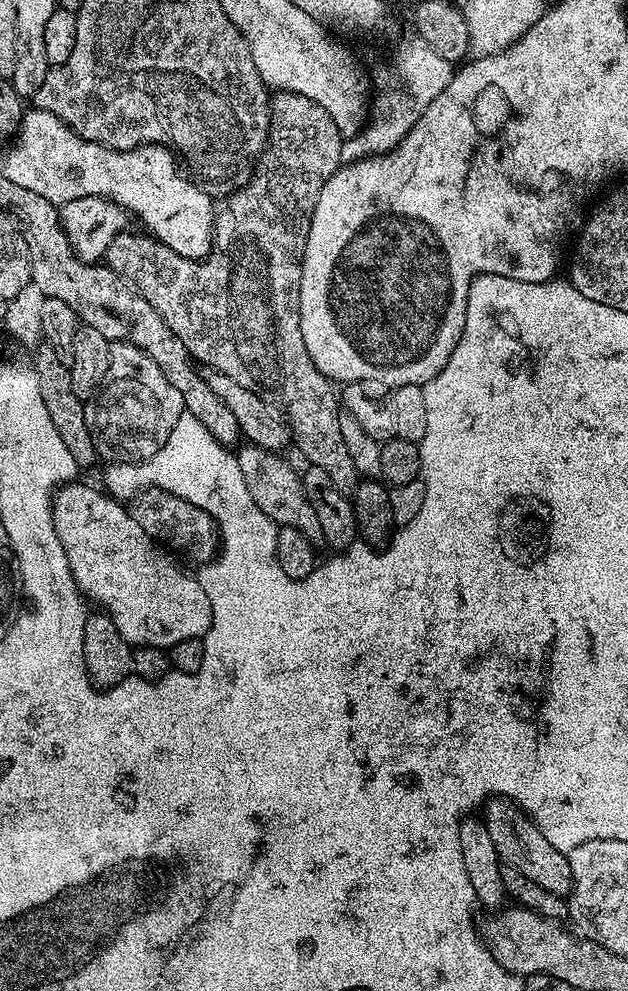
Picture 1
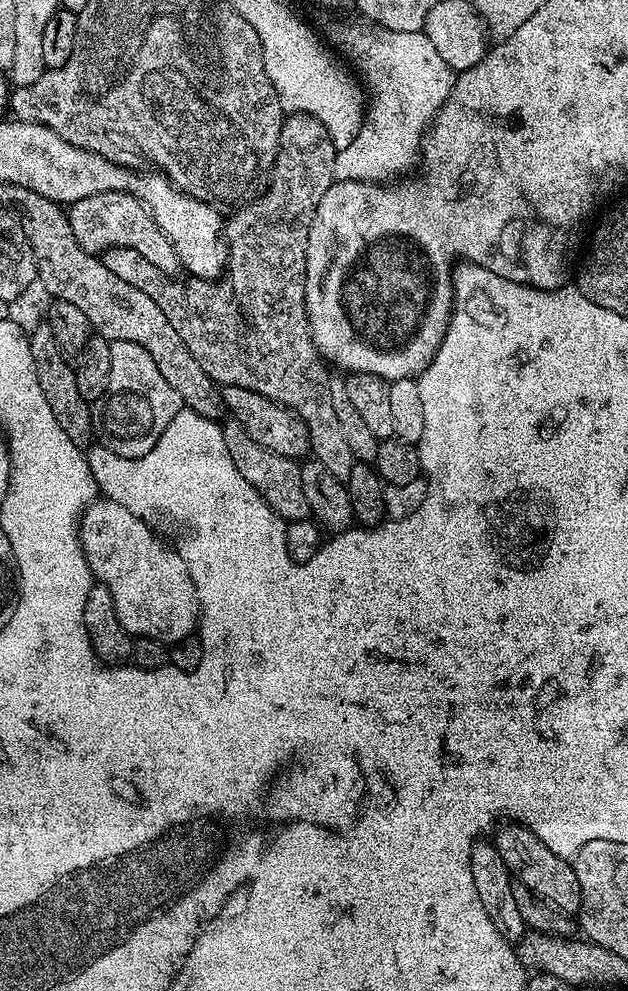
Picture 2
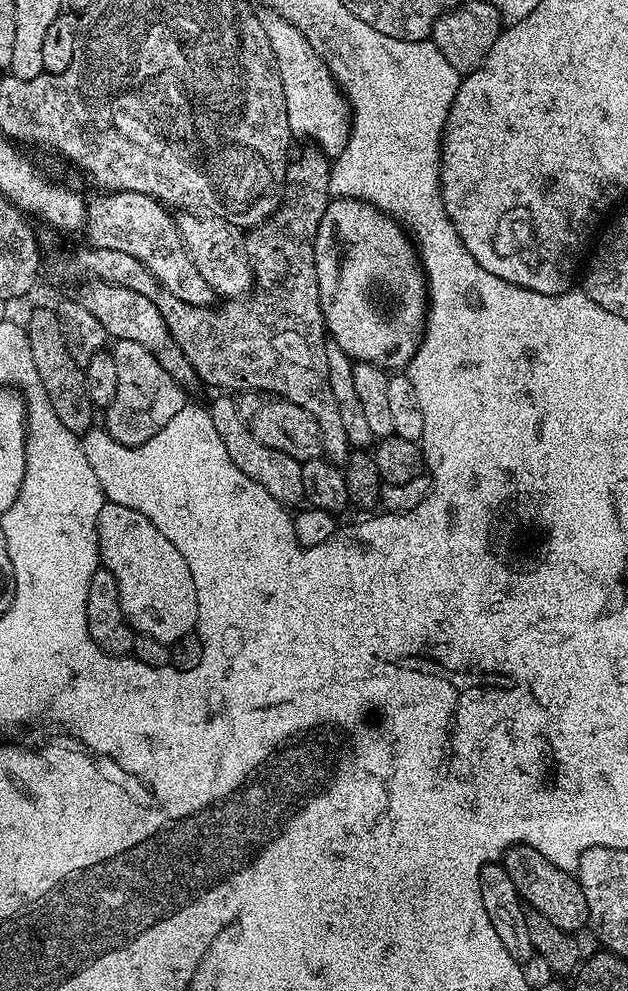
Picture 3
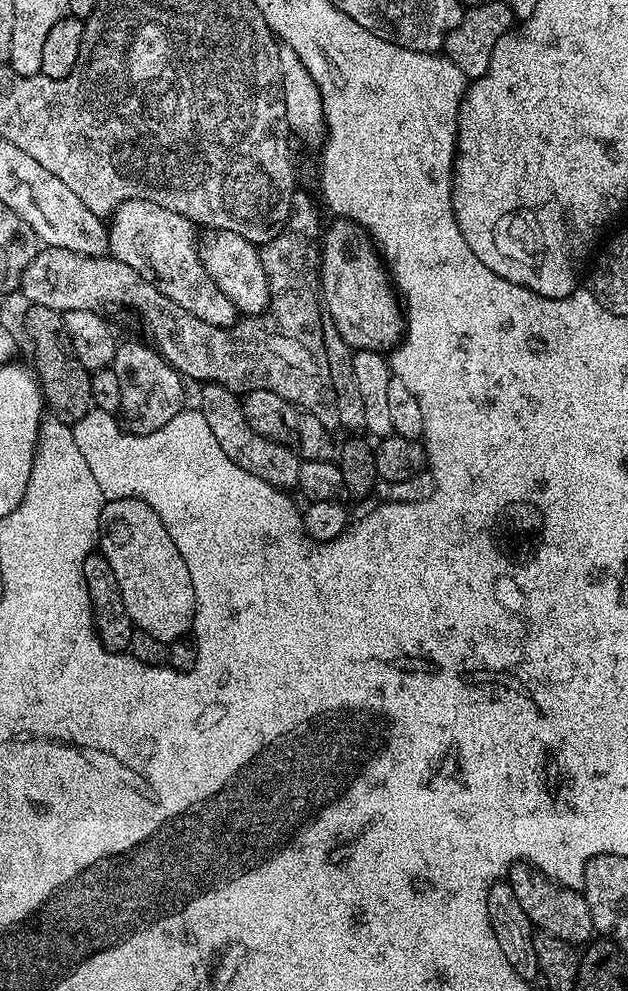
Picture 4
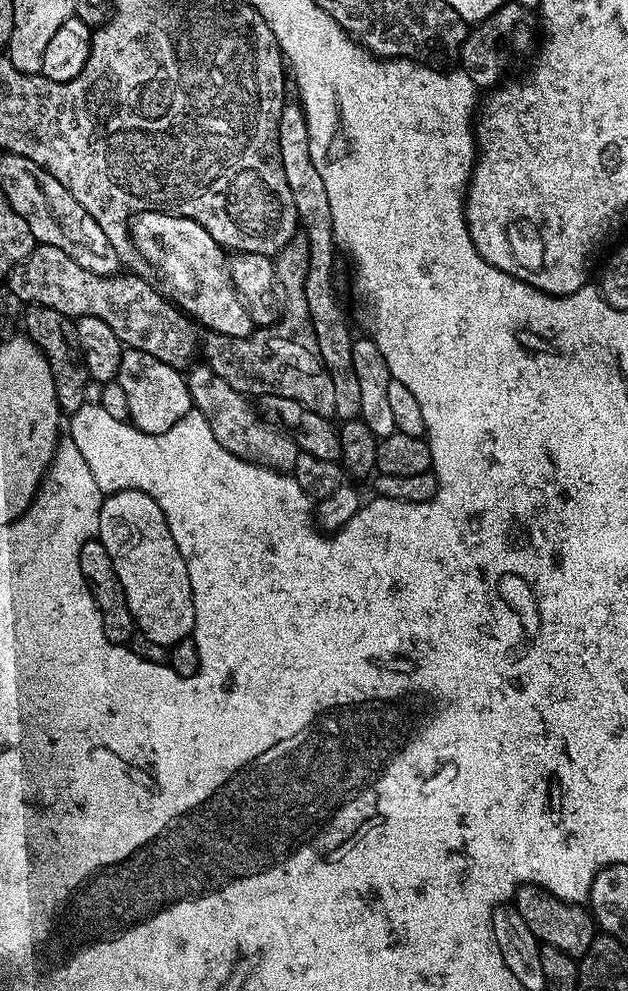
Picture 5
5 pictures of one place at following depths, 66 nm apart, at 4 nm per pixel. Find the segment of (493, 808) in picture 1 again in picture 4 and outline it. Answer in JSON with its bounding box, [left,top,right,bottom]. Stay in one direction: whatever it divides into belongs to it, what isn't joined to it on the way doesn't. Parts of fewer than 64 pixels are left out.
[506,862,593,946]

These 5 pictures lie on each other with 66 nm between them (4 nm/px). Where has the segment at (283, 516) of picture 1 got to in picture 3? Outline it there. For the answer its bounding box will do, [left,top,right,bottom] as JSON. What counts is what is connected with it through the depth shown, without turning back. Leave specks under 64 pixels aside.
[208,394,304,506]

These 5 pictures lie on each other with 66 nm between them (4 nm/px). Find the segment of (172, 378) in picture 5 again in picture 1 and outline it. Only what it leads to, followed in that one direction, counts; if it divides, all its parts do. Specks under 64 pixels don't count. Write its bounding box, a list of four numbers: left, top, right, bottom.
[84,342,184,464]

